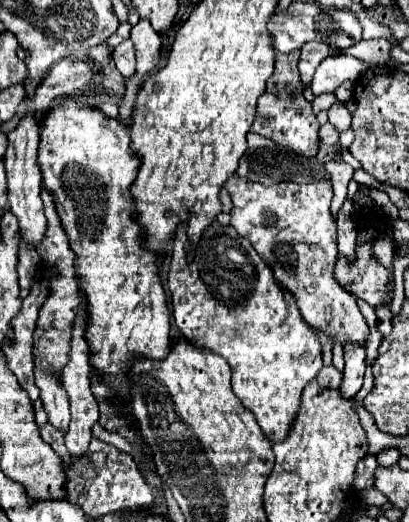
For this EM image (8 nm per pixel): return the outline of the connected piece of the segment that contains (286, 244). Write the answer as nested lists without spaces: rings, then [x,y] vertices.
[[[232,176],[224,188],[232,196],[232,220],[230,224],[238,234],[250,240],[260,258],[270,266],[274,278],[282,288],[294,294],[298,310],[304,322],[330,336],[332,346],[346,344],[366,346],[370,328],[356,304],[356,300],[338,286],[334,278],[336,248],[336,222],[330,214],[332,186],[318,184],[274,184],[270,188],[250,182],[246,178]]]

